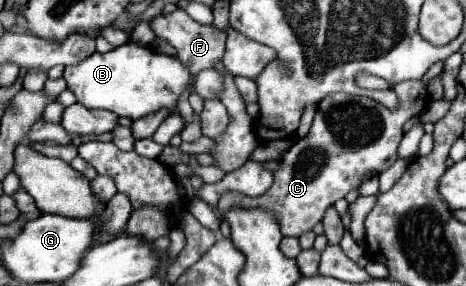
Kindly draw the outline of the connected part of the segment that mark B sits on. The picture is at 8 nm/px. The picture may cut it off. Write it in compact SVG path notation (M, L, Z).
M127 42L105 54L91 54L87 60L65 68L63 78L67 88L75 94L77 102L89 110L109 110L119 116L137 120L159 108L175 110L179 94L191 82L187 68L171 56L159 54L151 48Z

